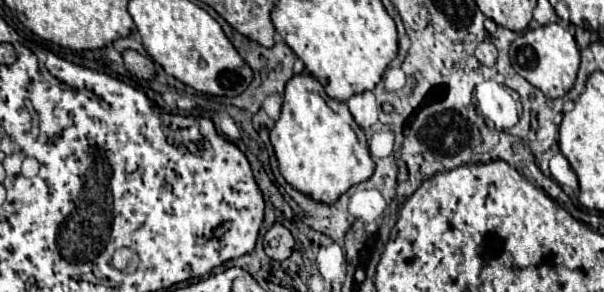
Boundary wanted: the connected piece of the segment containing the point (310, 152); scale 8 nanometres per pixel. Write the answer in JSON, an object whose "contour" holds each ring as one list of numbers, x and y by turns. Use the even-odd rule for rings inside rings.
{"contour":[[310,73,292,77,286,83,282,115,270,131,270,141,282,177,310,199,332,205,352,185,368,181,374,173,364,131,358,127,344,103,326,97,324,87]]}

